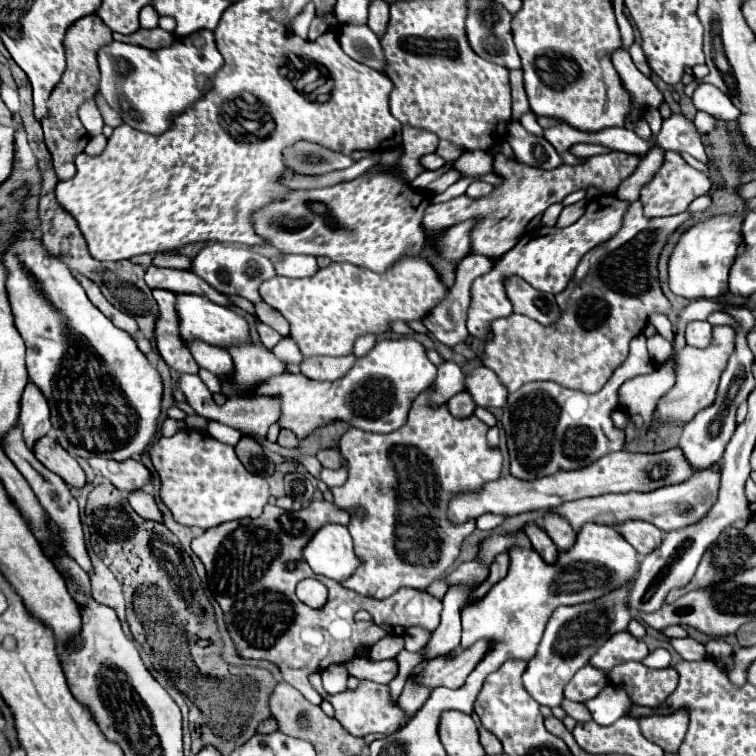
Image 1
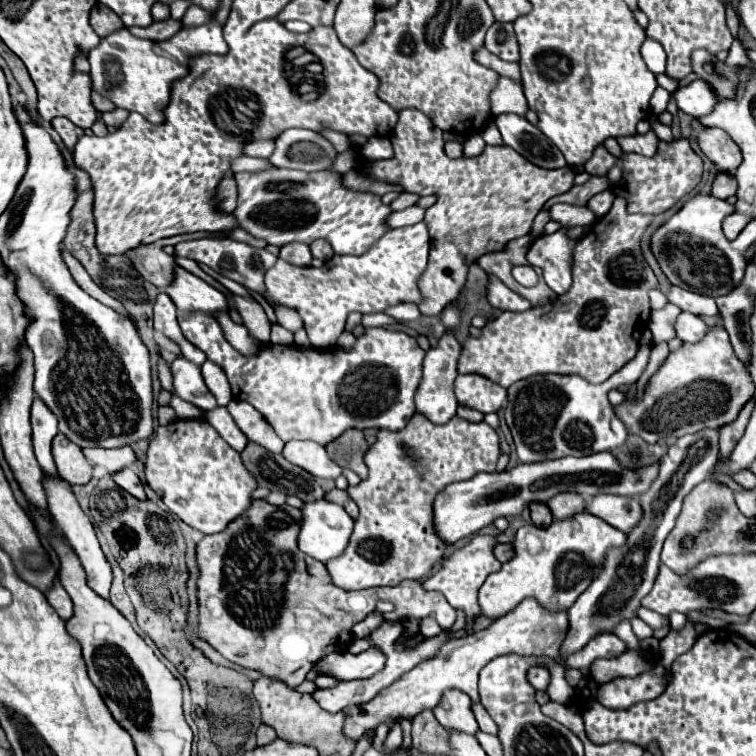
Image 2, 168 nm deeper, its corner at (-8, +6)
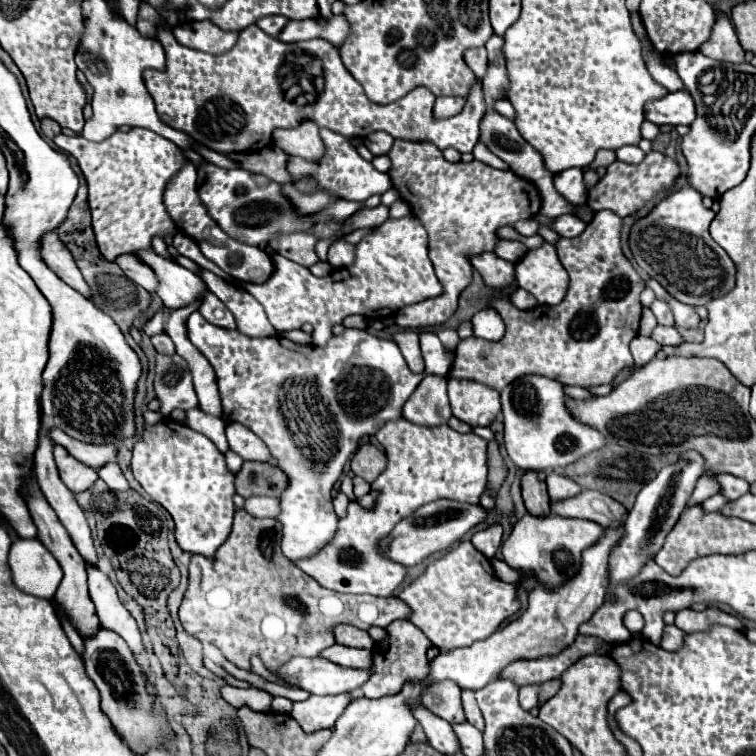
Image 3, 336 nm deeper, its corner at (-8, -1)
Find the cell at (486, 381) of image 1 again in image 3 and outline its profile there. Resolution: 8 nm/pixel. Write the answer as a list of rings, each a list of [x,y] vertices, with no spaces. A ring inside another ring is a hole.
[[[448,380],[452,414],[470,426],[490,426],[500,412],[500,394],[480,382]]]

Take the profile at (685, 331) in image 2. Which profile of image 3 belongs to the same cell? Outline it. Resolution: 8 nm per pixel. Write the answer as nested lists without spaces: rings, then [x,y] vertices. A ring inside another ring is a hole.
[[[656,326],[656,328],[652,330],[650,338],[656,340],[658,344],[672,344],[672,346],[678,346],[678,344],[684,342],[676,328],[666,328],[666,326]]]

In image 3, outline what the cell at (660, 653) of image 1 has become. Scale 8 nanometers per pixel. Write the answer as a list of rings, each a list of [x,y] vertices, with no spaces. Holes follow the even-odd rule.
[[[666,626],[666,628],[664,628],[664,634],[662,634],[660,646],[666,648],[666,650],[676,650],[676,648],[682,646],[682,636],[684,636],[684,632],[682,632],[680,628],[676,628],[676,626]]]

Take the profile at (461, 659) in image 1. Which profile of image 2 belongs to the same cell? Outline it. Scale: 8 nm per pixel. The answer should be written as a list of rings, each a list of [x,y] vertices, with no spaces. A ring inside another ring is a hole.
[[[522,601],[514,613],[508,613],[508,617],[500,617],[494,621],[488,629],[470,633],[460,639],[452,639],[438,651],[436,657],[430,661],[422,661],[422,665],[416,665],[410,673],[404,673],[394,685],[382,689],[374,701],[368,701],[364,705],[364,715],[358,711],[358,707],[344,709],[348,713],[344,733],[352,739],[360,739],[364,733],[374,733],[378,723],[392,721],[396,723],[400,717],[412,719],[426,707],[436,707],[442,699],[442,695],[448,689],[458,689],[466,693],[474,703],[480,703],[478,695],[478,673],[480,669],[492,661],[494,657],[518,653],[518,655],[558,655],[558,645],[562,637],[566,635],[566,611],[564,613],[546,613],[546,609],[538,609],[536,601]]]

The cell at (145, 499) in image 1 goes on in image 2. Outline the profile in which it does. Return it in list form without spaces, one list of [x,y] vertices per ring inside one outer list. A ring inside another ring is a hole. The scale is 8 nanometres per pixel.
[[[128,467],[128,469],[122,469],[122,473],[116,473],[116,475],[112,475],[114,477],[114,481],[124,489],[124,491],[128,491],[130,495],[134,495],[138,501],[146,501],[148,497],[146,497],[146,493],[144,493],[144,485],[142,485],[142,481],[138,479],[138,475]]]

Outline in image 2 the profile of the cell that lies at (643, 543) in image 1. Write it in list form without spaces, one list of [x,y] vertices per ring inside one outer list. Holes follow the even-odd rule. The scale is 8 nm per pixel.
[[[596,497],[586,505],[586,511],[606,519],[622,533],[630,533],[642,521],[642,507],[634,497]]]

